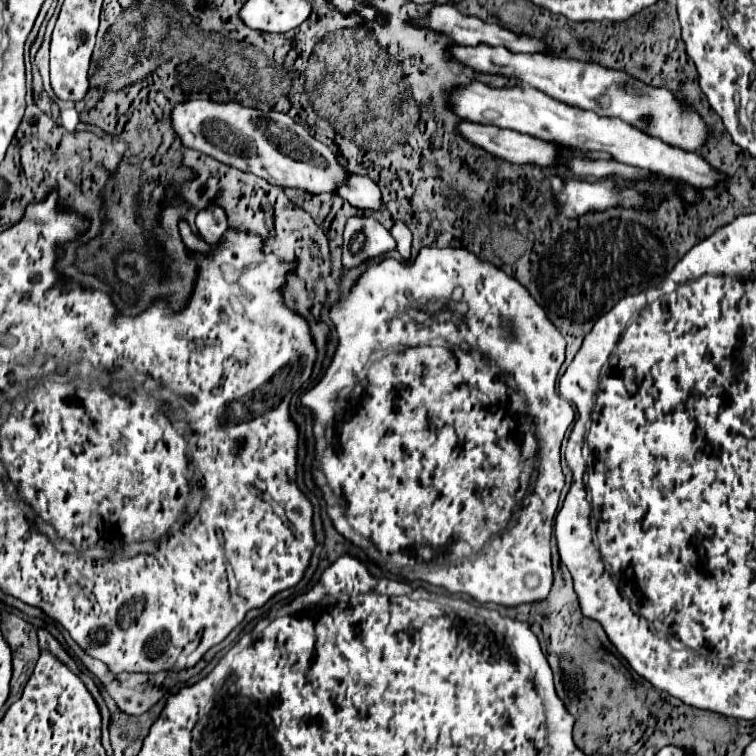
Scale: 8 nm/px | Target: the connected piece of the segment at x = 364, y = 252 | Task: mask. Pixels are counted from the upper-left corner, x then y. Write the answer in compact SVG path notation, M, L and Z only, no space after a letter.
M350 218L344 230L342 264L344 268L358 268L370 258L378 258L396 250L392 234L374 218Z

